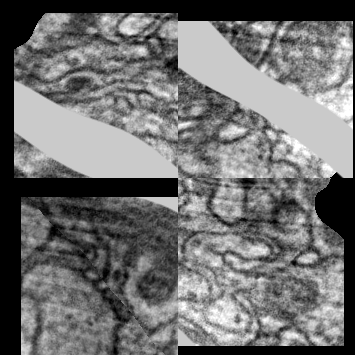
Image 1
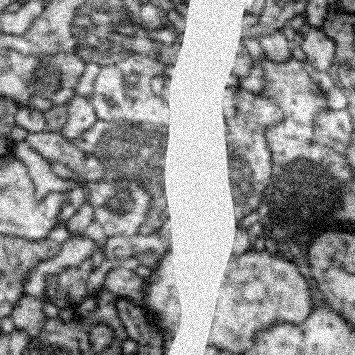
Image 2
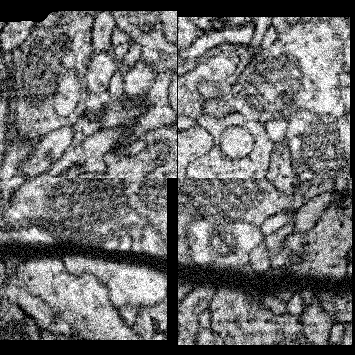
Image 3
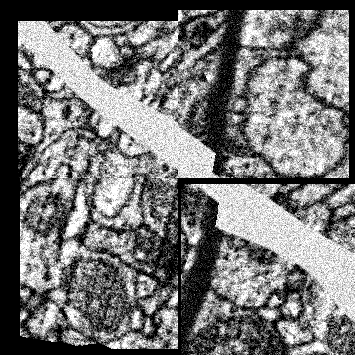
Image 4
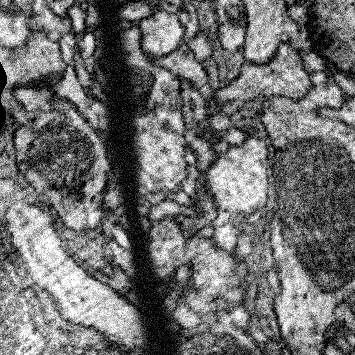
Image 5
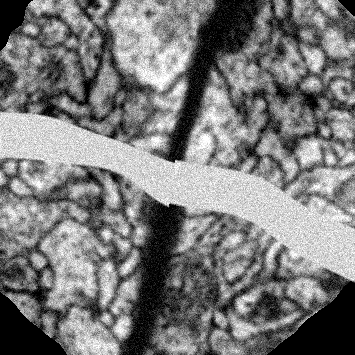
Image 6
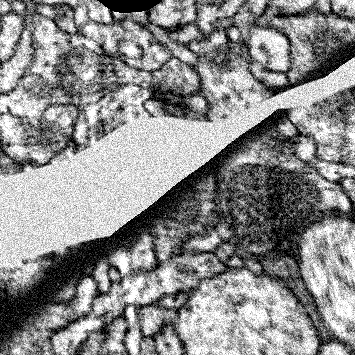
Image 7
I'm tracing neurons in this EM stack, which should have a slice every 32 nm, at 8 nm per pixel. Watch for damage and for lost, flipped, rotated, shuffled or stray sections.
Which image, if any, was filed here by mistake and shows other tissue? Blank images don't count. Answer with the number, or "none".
5

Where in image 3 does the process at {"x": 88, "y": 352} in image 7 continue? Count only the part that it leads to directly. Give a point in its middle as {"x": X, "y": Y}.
{"x": 315, "y": 323}

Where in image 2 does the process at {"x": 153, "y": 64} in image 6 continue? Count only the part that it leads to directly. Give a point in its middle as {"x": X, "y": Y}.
{"x": 231, "y": 298}

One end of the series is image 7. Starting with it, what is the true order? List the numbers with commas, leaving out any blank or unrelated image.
7, 2, 6, 3, 1, 4

